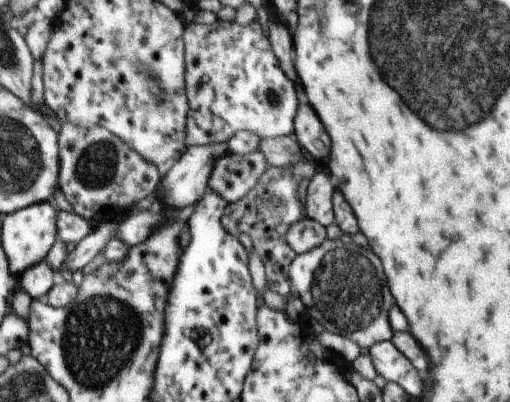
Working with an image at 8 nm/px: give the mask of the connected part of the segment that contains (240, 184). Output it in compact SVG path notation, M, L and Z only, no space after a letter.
M259 149L246 155L229 152L214 163L209 189L220 193L227 202L237 202L256 185L267 166Z

